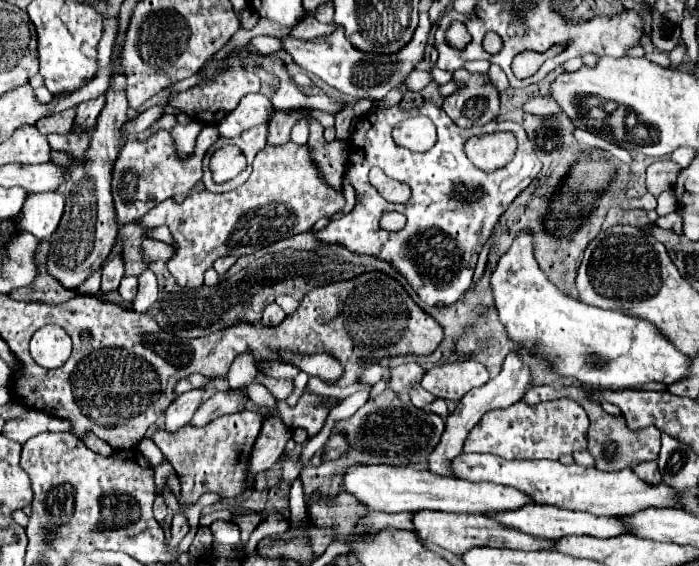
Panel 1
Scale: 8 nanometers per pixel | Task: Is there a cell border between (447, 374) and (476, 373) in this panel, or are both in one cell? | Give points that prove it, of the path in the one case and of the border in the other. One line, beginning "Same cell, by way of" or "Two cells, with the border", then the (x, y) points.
Same cell, by way of (461, 378)

